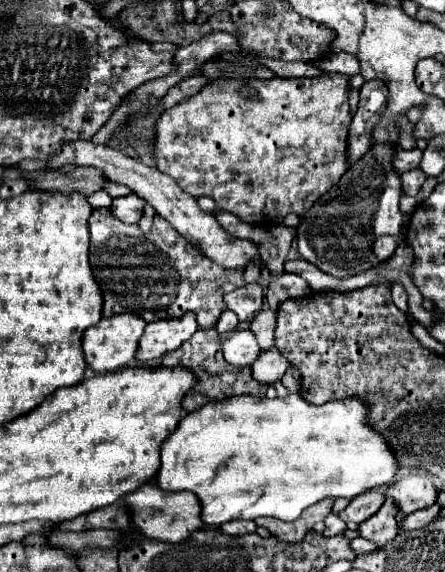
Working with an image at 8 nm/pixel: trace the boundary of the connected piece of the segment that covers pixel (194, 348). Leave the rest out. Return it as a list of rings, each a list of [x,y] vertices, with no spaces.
[[[199,329],[197,335],[193,335],[193,339],[189,339],[189,343],[183,343],[177,351],[165,355],[161,359],[161,365],[165,367],[189,367],[195,375],[197,375],[197,387],[195,387],[195,393],[189,395],[189,399],[193,401],[193,409],[201,407],[203,403],[211,401],[211,399],[227,399],[227,397],[233,397],[233,395],[255,395],[255,397],[265,397],[265,391],[267,387],[257,383],[253,377],[251,377],[251,371],[249,367],[235,367],[235,365],[229,365],[225,361],[221,361],[221,341],[217,339],[219,333],[215,329],[211,331],[203,331]]]

